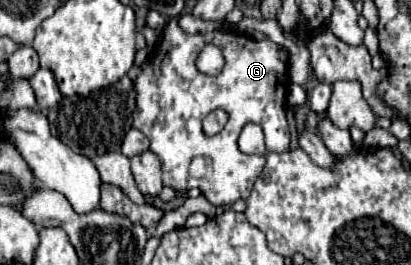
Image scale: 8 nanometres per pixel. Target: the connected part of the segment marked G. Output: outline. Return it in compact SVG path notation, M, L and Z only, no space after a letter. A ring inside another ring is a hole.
M170 19L154 59L136 79L138 95L134 113L134 127L150 139L150 151L162 161L164 185L170 185L178 193L198 187L212 205L232 205L238 199L250 197L254 183L266 165L266 157L242 153L238 149L238 137L244 125L256 123L264 131L266 153L288 151L290 131L284 111L290 85L286 79L288 59L288 49L270 39L256 41L246 33L236 31L190 35L176 19ZM208 43L216 45L226 61L222 71L214 77L196 69L196 59ZM214 109L224 109L228 113L228 123L218 135L204 137L202 119ZM196 157L206 161L204 173L198 177L190 173L190 165Z

